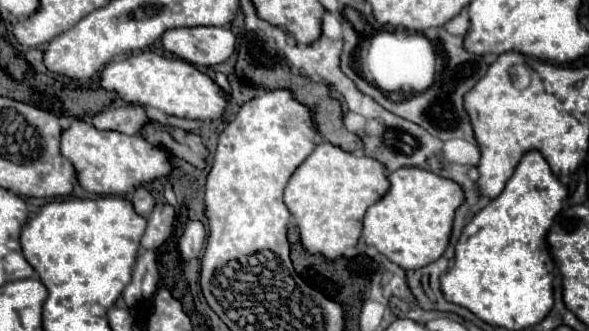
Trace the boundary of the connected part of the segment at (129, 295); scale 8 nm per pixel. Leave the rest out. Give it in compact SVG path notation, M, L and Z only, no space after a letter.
M144 249L142 255L138 255L134 275L130 285L124 289L122 297L128 307L134 307L138 301L150 299L156 293L158 287L158 267L156 267L156 253L150 249Z

